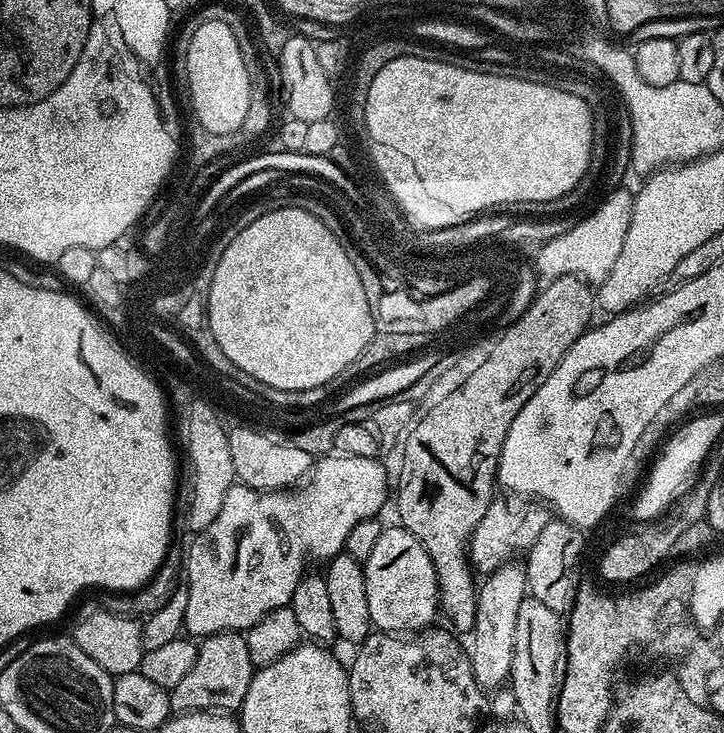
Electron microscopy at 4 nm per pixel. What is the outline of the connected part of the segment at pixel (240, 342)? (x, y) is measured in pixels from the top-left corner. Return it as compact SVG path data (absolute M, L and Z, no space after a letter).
M275 206L268 214L263 214L262 218L255 219L246 230L239 230L231 239L221 254L213 281L210 282L207 314L208 325L222 354L226 354L226 358L230 358L230 362L234 362L238 370L254 377L259 384L282 391L302 391L310 390L314 386L331 385L330 382L335 376L343 377L346 366L356 364L363 357L366 346L378 332L370 303L366 302L362 278L358 278L358 271L354 270L354 265L350 262L343 240L330 234L330 230L326 230L326 226L318 218L314 218L314 214L293 206Z

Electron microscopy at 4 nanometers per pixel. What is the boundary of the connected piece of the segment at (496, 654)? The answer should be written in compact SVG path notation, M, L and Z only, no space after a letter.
M509 562L483 577L476 594L476 617L470 633L472 645L467 645L468 661L474 670L474 678L485 690L495 690L505 683L512 674L512 659L514 658L514 630L518 626L518 606L529 595L528 574L516 562Z

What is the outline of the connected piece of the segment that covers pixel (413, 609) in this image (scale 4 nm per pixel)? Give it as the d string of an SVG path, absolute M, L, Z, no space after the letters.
M403 527L381 531L370 558L363 561L366 578L366 602L370 602L370 618L382 632L415 634L431 625L438 616L440 587L436 581L430 554Z

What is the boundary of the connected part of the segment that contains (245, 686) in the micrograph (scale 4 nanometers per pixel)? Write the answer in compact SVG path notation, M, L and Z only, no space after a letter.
M215 632L213 636L203 637L196 650L194 666L190 666L190 674L169 691L168 701L173 713L239 709L246 698L246 690L250 690L253 671L247 642L241 633Z

